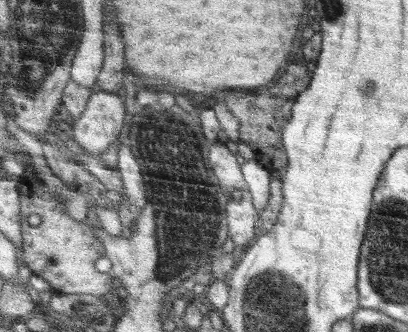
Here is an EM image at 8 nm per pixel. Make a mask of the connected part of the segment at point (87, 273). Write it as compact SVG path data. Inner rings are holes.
M40 178L21 181L20 190L23 200L23 235L24 260L33 273L39 274L52 283L58 294L93 294L102 298L112 288L112 278L96 270L96 260L104 256L105 245L98 239L96 232L102 230L100 218L94 209L89 209L86 220L78 222L69 216L64 209L66 197L50 189ZM38 214L42 219L39 226L32 226L28 218Z

